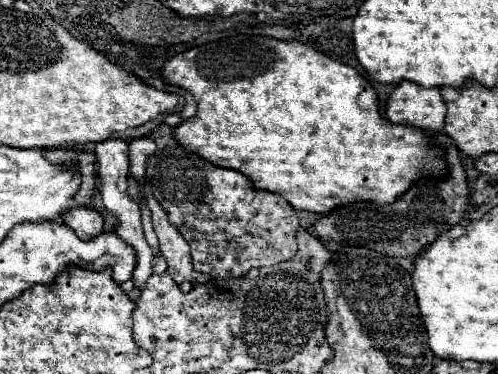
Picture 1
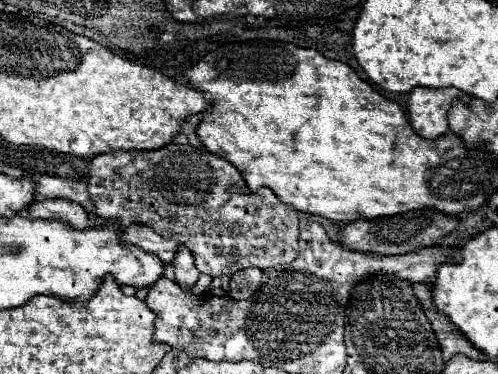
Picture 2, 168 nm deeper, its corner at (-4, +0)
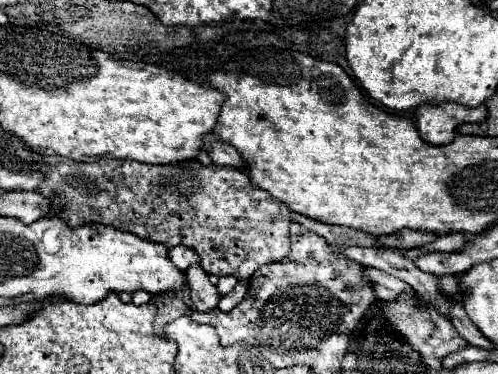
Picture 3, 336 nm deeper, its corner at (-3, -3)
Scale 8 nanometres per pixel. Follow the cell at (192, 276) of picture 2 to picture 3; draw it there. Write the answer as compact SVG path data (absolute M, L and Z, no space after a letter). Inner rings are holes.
M191 265L185 271L185 279L187 279L189 295L191 295L195 309L209 311L209 309L217 307L217 303L219 303L217 287L209 283L209 275L201 269L201 265Z

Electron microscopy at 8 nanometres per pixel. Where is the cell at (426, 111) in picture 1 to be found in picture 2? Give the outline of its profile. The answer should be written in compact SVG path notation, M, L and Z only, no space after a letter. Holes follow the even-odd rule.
M414 88L408 102L408 118L416 134L424 138L438 138L448 132L446 114L454 100L468 104L468 96L456 88Z

